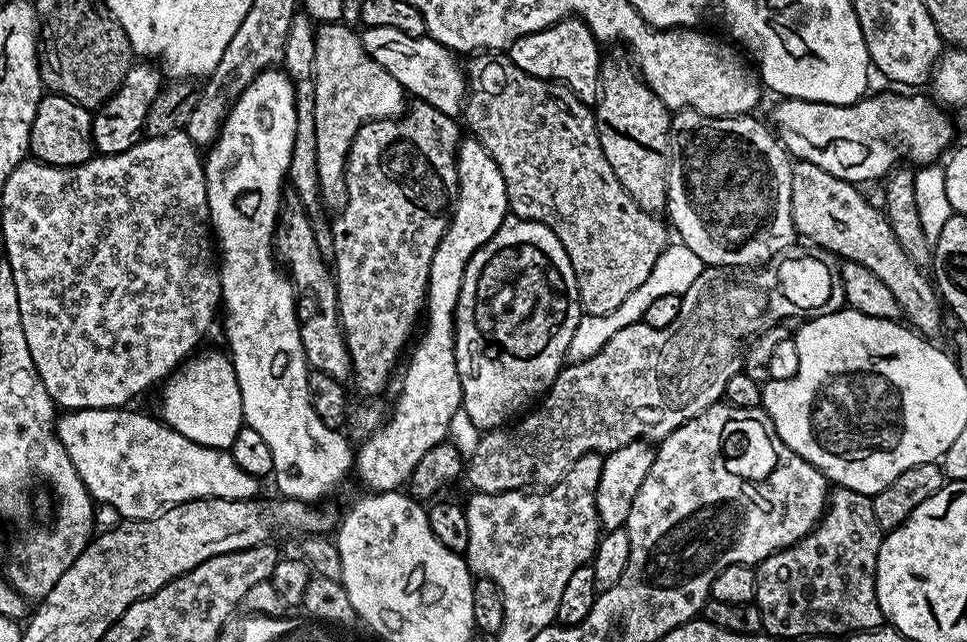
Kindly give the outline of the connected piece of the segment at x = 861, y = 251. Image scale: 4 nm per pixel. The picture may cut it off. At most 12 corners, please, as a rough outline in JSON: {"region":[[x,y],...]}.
{"region":[[796,160],[797,237],[858,262],[936,338],[945,309],[857,185]]}

